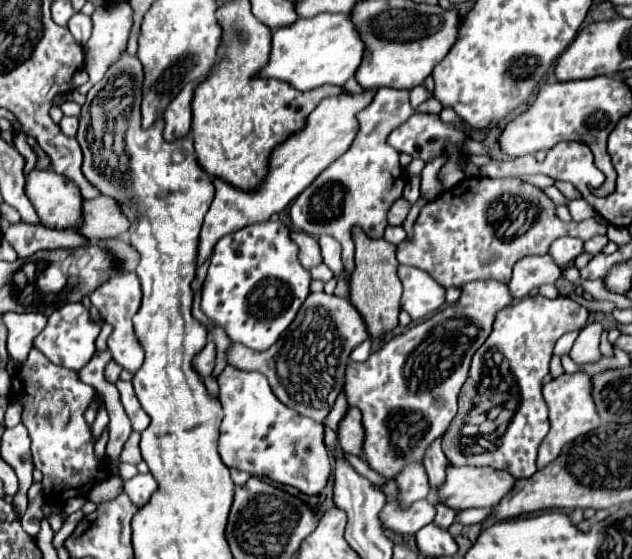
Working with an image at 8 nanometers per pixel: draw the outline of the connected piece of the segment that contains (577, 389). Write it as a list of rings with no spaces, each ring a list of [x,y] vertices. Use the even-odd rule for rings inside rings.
[[[575,373],[575,375],[565,375],[557,377],[551,383],[543,385],[543,399],[549,407],[549,421],[551,429],[543,443],[539,445],[539,455],[537,455],[537,469],[547,467],[551,461],[555,461],[563,449],[565,443],[571,439],[585,435],[587,431],[599,427],[599,415],[595,411],[595,403],[591,397],[591,379],[585,373]]]

